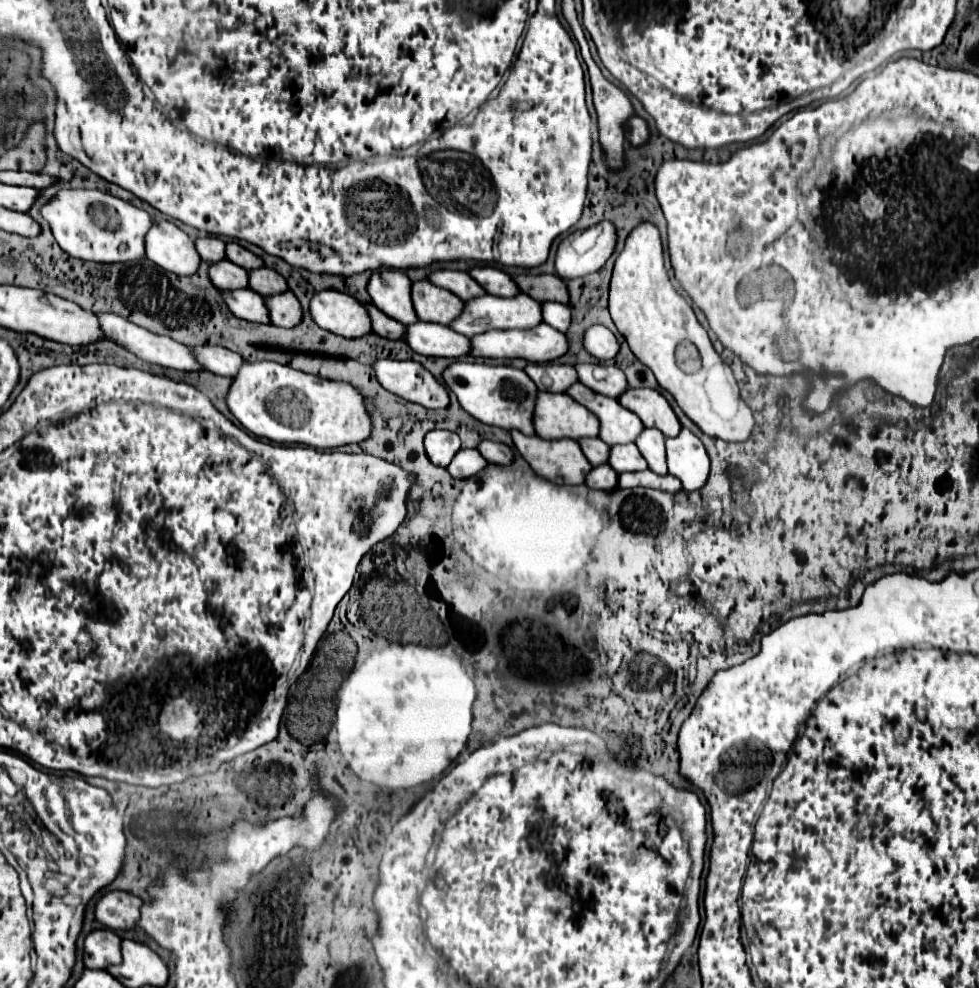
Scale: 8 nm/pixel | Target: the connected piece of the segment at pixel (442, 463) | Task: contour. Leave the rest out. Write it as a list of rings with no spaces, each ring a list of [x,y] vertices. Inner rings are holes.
[[[429,431],[425,435],[425,453],[437,467],[447,467],[459,449],[461,441],[451,431]]]

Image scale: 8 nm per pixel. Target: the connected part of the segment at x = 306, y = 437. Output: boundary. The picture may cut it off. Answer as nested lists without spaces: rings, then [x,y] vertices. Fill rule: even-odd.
[[[247,361],[227,393],[227,405],[239,423],[257,437],[267,437],[275,443],[295,443],[315,449],[335,449],[349,443],[361,443],[371,437],[371,415],[361,393],[347,381],[327,381],[317,375],[295,371],[287,365],[271,361]]]

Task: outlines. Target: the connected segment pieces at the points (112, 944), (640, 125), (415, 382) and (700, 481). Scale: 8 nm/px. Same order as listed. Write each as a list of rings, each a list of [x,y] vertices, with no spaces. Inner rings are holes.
[[[97,929],[85,937],[87,969],[107,969],[107,965],[119,965],[121,961],[121,937],[111,929]]]
[[[631,117],[625,125],[627,129],[627,141],[633,145],[633,147],[639,147],[639,145],[645,145],[647,143],[647,137],[649,137],[649,127],[647,123],[641,119],[641,117]]]
[[[379,359],[373,363],[373,369],[379,383],[405,401],[419,403],[427,409],[443,409],[449,405],[447,387],[417,361]]]
[[[683,427],[677,437],[665,439],[665,445],[669,473],[683,483],[685,491],[699,491],[709,477],[709,455],[699,437]]]

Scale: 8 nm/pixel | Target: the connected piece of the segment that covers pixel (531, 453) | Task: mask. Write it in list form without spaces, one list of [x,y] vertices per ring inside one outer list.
[[[511,431],[513,443],[517,447],[517,451],[521,453],[521,457],[531,465],[531,469],[557,485],[583,485],[585,477],[591,469],[591,463],[587,461],[587,457],[583,457],[583,451],[579,449],[579,443],[573,439],[559,439],[559,441],[545,441],[541,437],[527,437],[519,431]]]

